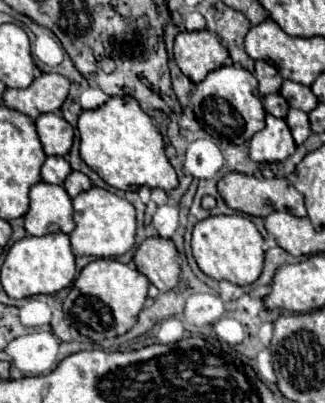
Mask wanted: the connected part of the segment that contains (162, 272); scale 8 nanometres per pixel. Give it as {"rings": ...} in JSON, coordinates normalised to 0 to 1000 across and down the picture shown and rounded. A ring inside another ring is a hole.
{"rings":[[[498,588],[443,593],[418,618],[412,658],[492,722],[523,722],[548,702],[554,663],[542,648],[542,613],[523,593]]]}

